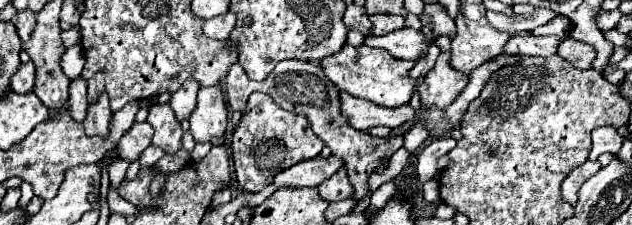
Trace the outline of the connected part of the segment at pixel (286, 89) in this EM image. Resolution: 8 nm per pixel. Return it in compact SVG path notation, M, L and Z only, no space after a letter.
M284 60L280 64L276 64L274 72L262 80L262 82L252 82L244 68L240 64L234 64L226 76L226 96L228 96L228 104L232 106L232 110L238 110L244 114L246 110L246 102L248 96L252 92L264 92L268 94L278 106L282 106L284 110L290 112L304 112L308 116L308 120L312 122L312 130L314 134L332 150L334 156L346 160L346 172L350 178L350 184L354 188L352 196L356 202L360 202L370 186L368 186L368 178L370 174L382 164L382 160L390 160L390 156L402 146L404 138L372 138L366 132L354 130L348 126L348 120L340 114L340 98L338 98L338 88L328 80L328 78L318 78L316 74L316 66L310 62L302 62L302 60Z

